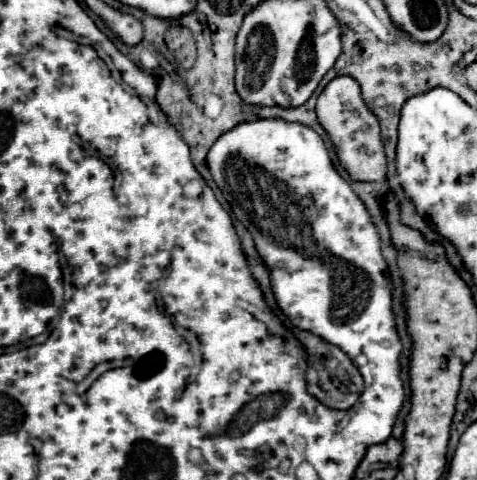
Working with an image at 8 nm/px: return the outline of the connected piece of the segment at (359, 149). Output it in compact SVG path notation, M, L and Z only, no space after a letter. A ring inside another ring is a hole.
M336 77L326 85L318 97L316 115L336 147L340 165L348 171L352 181L386 183L386 155L380 139L380 125L362 101L360 85L352 77Z

